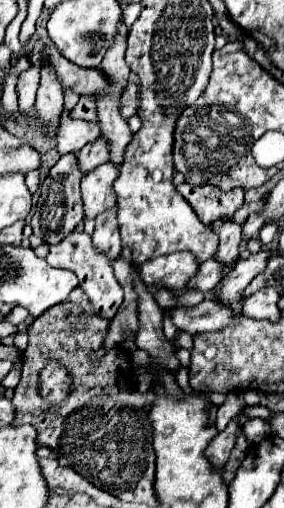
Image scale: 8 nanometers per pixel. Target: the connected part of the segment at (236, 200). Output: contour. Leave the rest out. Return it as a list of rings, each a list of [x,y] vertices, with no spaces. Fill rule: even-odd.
[[[184,182],[178,186],[178,192],[186,198],[200,222],[206,226],[212,226],[218,220],[232,220],[234,212],[244,204],[242,188],[222,192],[214,186],[190,186]]]

